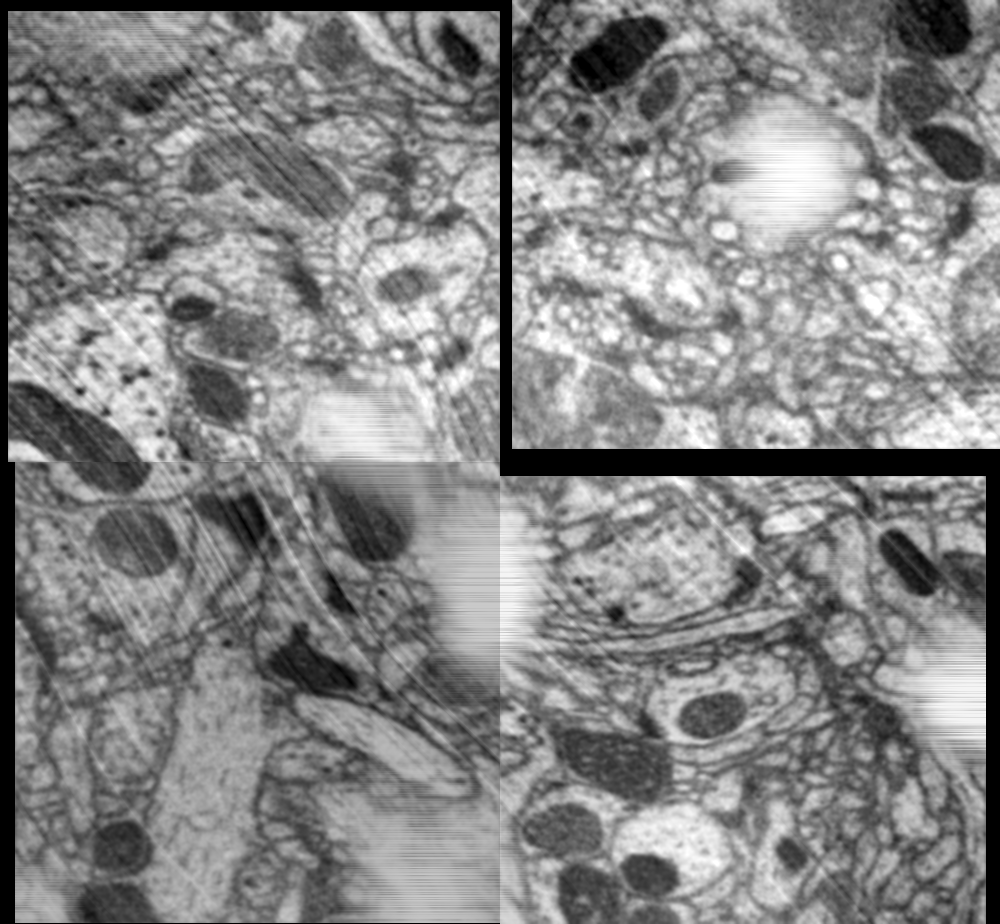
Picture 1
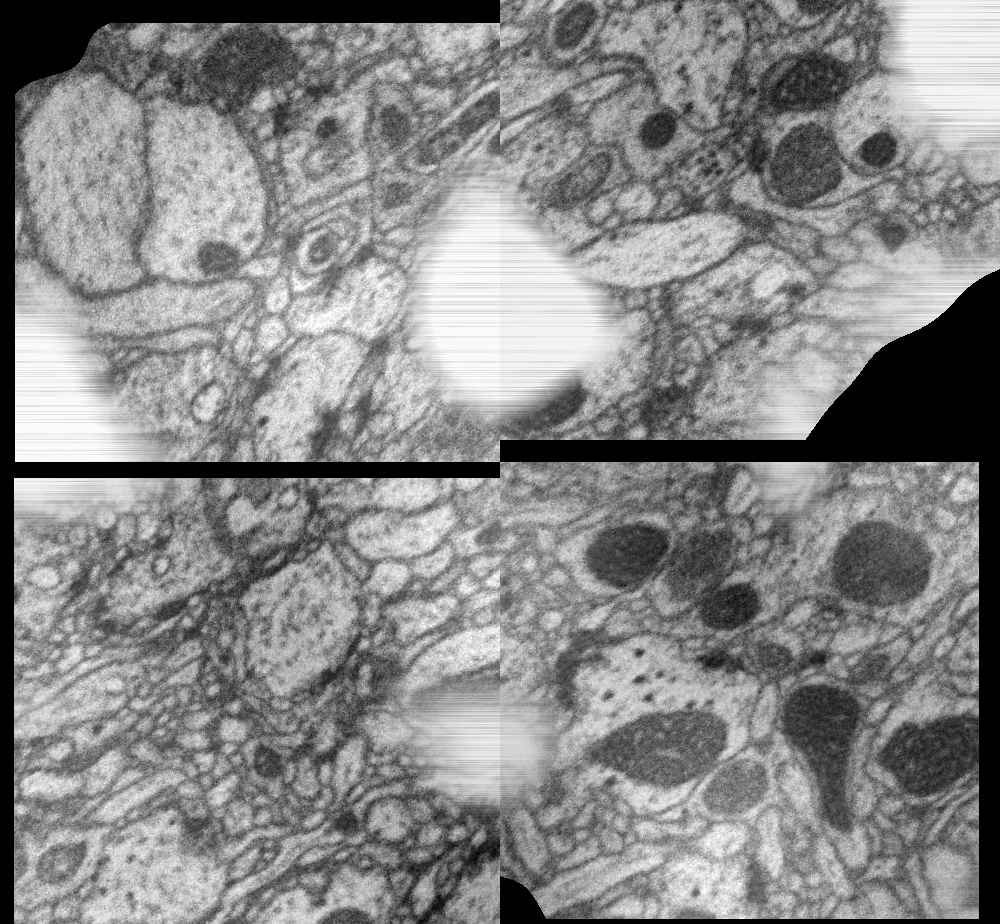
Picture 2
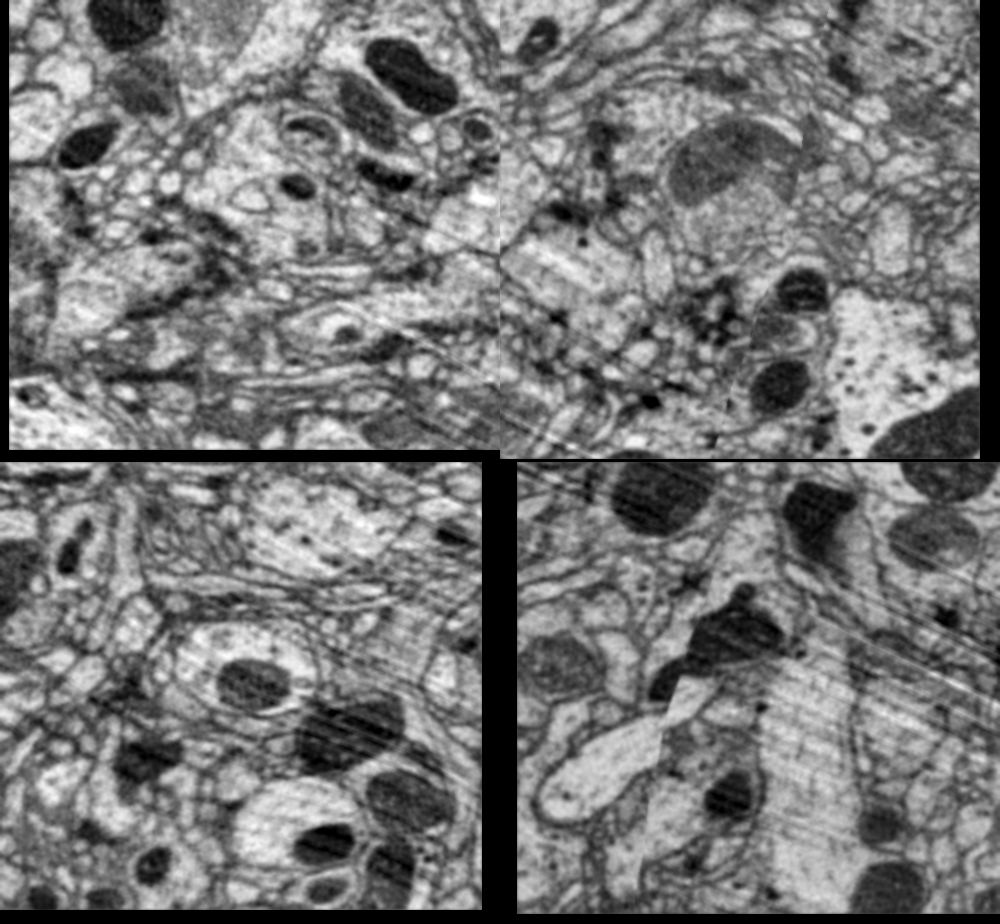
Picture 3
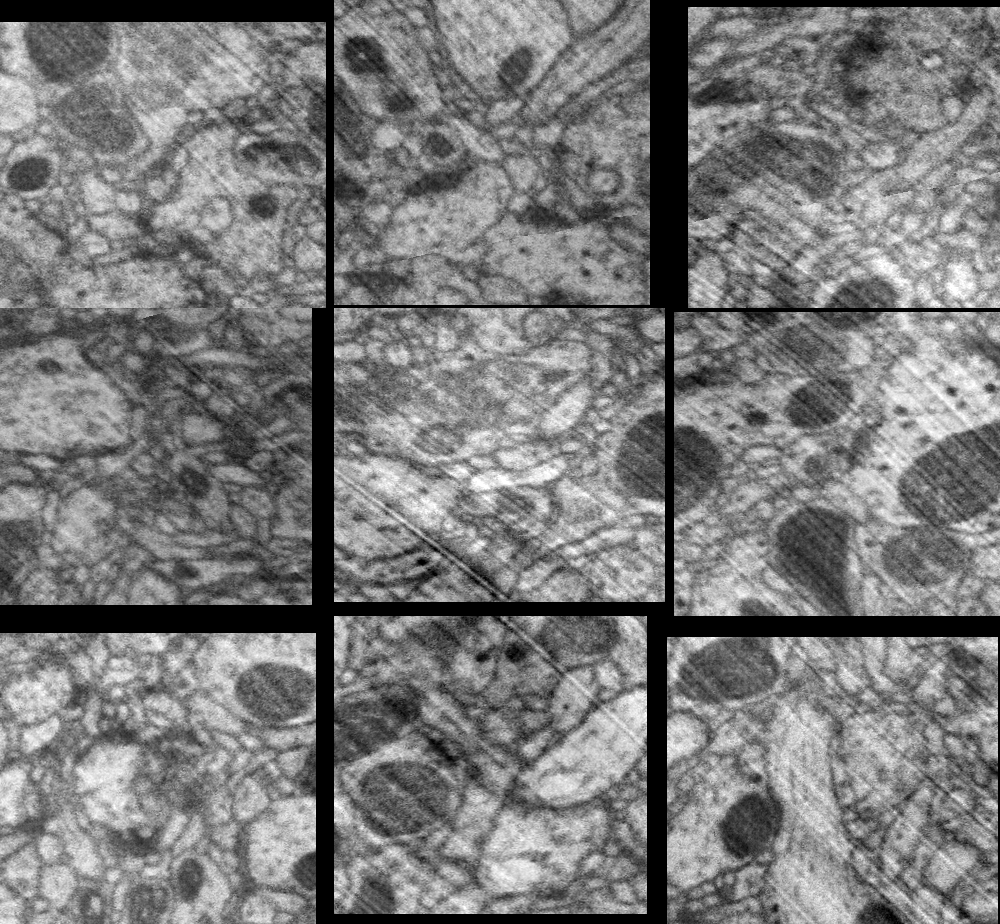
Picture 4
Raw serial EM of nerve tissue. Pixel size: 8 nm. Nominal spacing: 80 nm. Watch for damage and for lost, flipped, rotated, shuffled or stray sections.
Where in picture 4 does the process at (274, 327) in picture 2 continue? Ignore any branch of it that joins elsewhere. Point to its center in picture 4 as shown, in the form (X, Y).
(522, 172)

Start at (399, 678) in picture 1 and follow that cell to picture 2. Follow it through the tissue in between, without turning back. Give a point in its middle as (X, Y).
(565, 230)

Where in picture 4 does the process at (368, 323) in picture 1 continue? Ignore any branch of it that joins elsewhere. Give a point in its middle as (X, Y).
(679, 343)

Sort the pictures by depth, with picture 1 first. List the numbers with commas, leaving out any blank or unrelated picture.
1, 3, 4, 2

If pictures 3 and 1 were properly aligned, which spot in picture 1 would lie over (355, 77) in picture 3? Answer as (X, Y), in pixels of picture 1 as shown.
(672, 51)

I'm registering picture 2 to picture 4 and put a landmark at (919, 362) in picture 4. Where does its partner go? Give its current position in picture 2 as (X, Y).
(625, 645)

